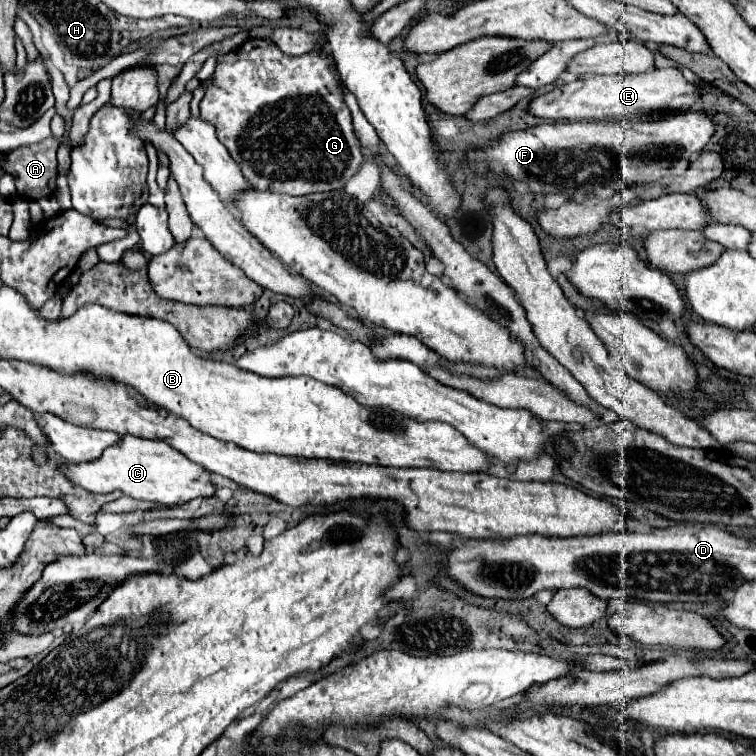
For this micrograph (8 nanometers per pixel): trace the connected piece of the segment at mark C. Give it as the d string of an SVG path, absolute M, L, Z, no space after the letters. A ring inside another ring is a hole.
M129 435L121 439L121 445L107 449L101 455L101 461L91 461L89 465L65 463L65 473L71 477L73 483L93 493L121 491L133 499L153 501L165 507L177 507L197 497L205 497L205 499L213 497L217 489L207 469L189 461L183 453L179 453L171 445L161 441L129 437Z

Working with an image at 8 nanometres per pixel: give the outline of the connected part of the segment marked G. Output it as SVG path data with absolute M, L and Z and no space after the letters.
M247 39L235 51L217 57L211 83L199 103L199 117L215 127L217 139L239 163L243 177L257 191L277 191L291 197L341 189L365 163L353 133L351 113L343 99L343 83L331 67L331 51L321 49L301 57L285 55L267 39Z

